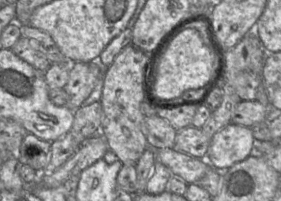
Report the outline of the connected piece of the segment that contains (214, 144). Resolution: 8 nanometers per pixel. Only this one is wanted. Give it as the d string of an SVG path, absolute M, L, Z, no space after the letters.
M230 123L213 135L206 160L218 171L225 171L253 153L255 138L250 127Z

